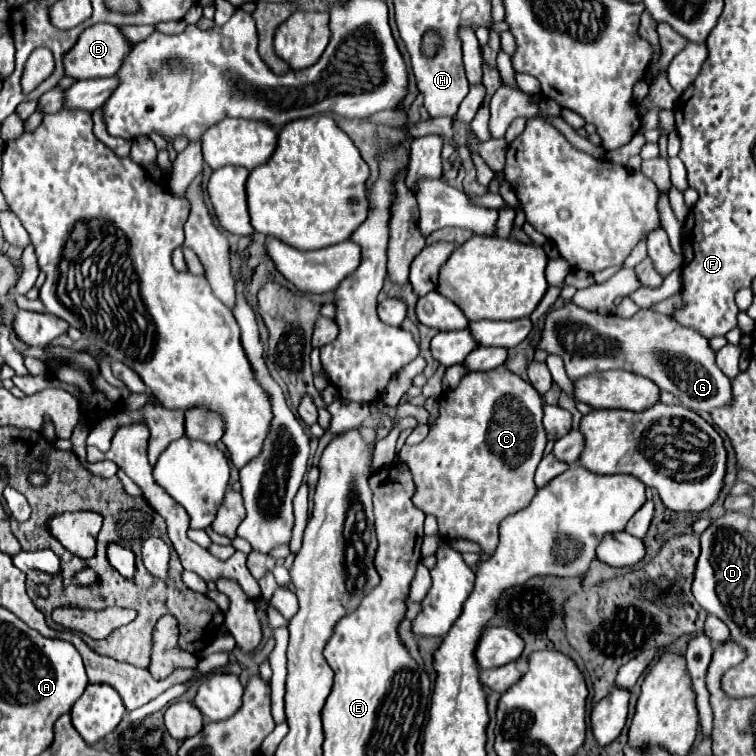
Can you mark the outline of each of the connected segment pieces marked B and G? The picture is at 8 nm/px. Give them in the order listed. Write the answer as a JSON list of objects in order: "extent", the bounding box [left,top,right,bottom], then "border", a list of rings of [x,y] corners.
[{"extent":[64,23,130,79],"border":[[[96,23],[92,27],[88,27],[76,41],[76,45],[72,47],[72,51],[68,51],[68,55],[64,55],[64,71],[66,77],[72,79],[92,79],[92,77],[112,77],[116,75],[116,71],[120,69],[126,53],[130,51],[130,43],[122,37],[122,33],[118,31],[116,25],[108,25],[108,23]]]},{"extent":[536,301,732,411],"border":[[[568,301],[544,315],[544,329],[536,351],[540,349],[548,355],[560,355],[572,381],[594,371],[624,369],[652,379],[662,391],[672,393],[692,411],[712,411],[732,403],[732,381],[718,369],[716,353],[710,349],[708,339],[650,309],[640,309],[626,319],[586,311]]]}]

